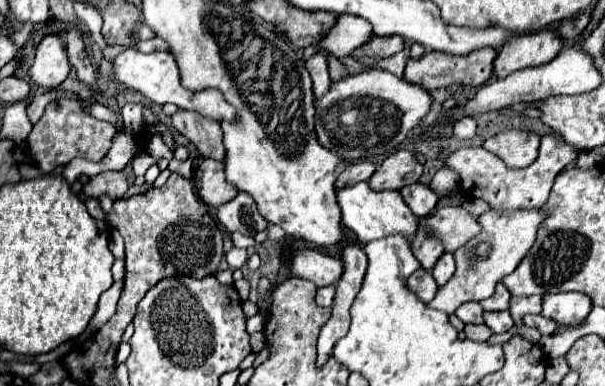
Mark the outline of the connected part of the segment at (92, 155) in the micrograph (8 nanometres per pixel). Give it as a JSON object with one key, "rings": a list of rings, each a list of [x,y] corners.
{"rings":[[[58,97],[46,105],[42,119],[32,127],[26,145],[28,145],[28,159],[36,165],[42,173],[54,171],[56,165],[66,165],[74,157],[86,157],[90,161],[102,161],[112,145],[116,135],[116,127],[108,121],[94,119],[90,113],[82,109],[78,99]]]}

